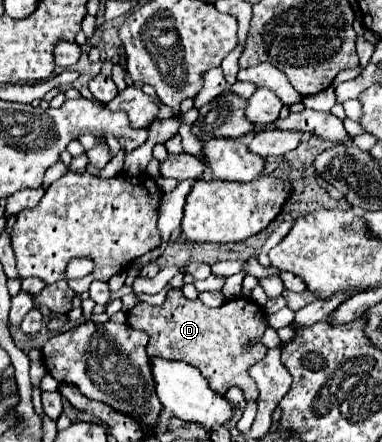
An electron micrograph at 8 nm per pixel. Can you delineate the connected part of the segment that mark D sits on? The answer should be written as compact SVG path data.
M170 289L166 301L158 307L148 303L138 303L128 311L128 325L144 331L150 339L146 351L154 351L154 355L164 359L180 359L200 369L200 373L208 379L210 389L218 395L226 395L230 387L240 387L244 391L246 401L258 401L256 383L248 377L248 369L266 357L268 347L260 341L250 351L244 351L242 345L248 339L260 339L264 331L270 327L268 317L262 309L248 299L230 299L224 305L212 309L206 307L200 299L188 301L180 289Z

